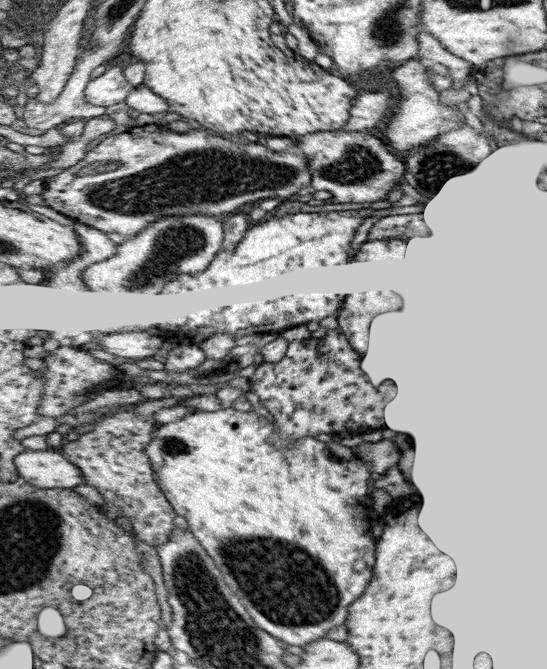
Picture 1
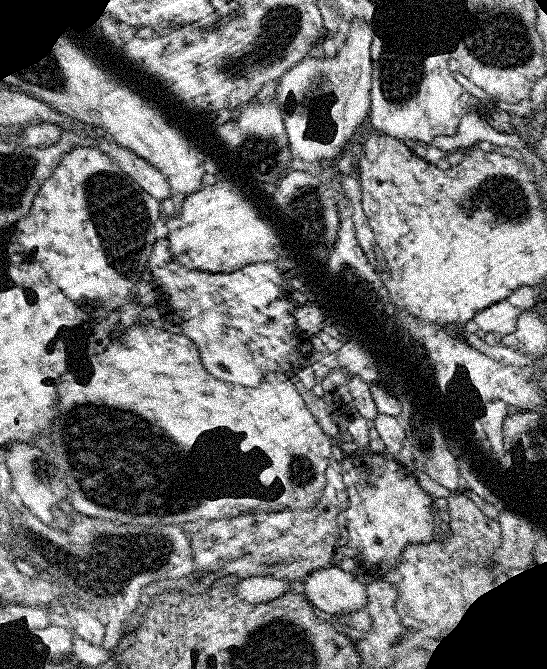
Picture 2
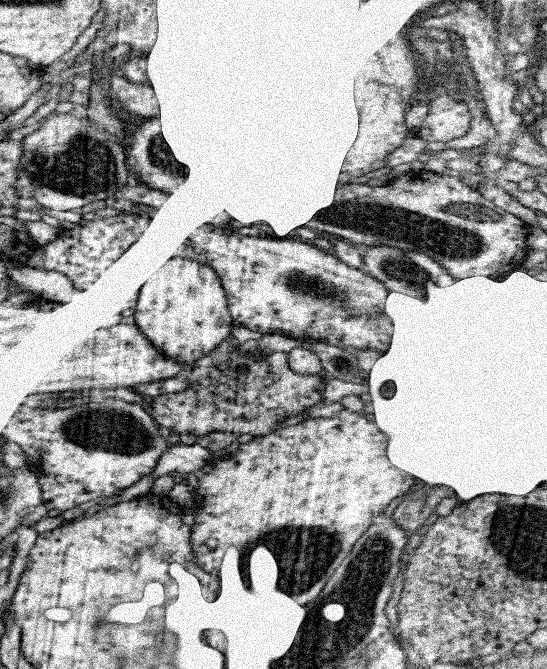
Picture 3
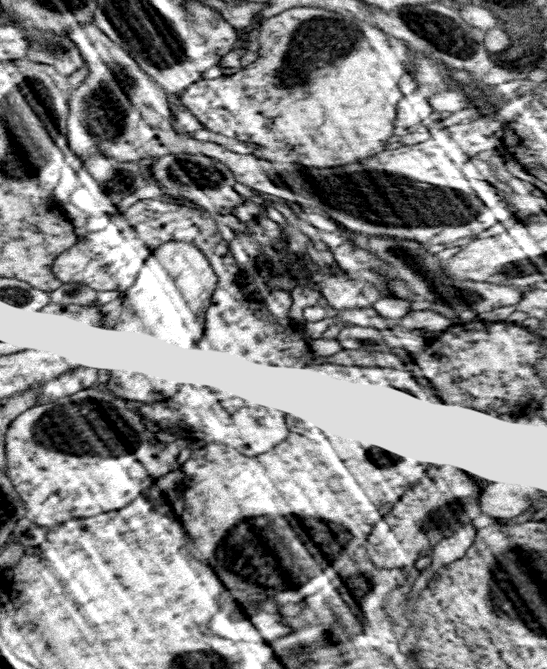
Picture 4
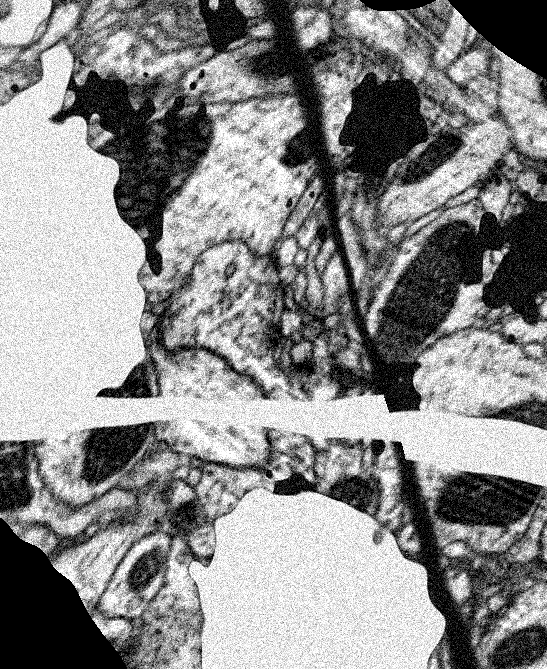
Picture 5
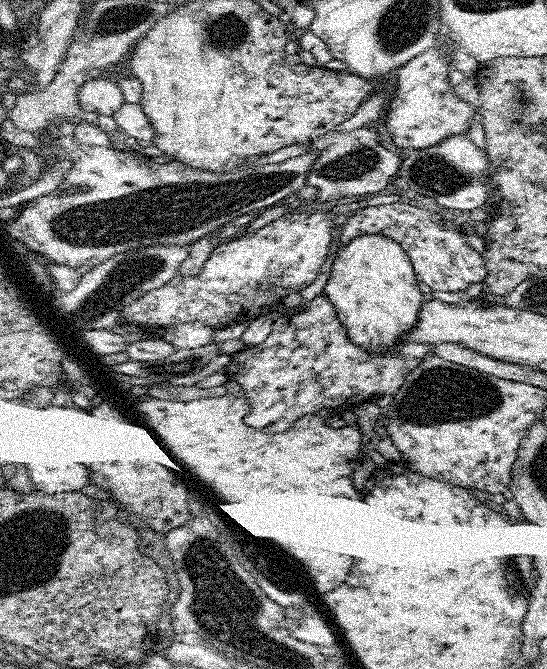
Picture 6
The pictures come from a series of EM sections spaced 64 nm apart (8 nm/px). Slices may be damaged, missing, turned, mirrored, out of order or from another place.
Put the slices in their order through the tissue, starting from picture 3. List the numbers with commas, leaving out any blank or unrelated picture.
3, 1, 6, 2, 4, 5

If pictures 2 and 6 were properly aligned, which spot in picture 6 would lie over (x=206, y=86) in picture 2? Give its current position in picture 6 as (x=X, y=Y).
(x=524, y=190)

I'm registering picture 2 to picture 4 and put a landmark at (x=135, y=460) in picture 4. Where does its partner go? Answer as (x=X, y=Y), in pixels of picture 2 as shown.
(x=113, y=285)

